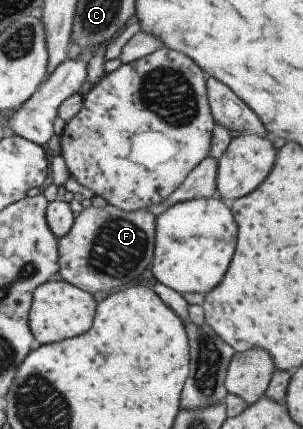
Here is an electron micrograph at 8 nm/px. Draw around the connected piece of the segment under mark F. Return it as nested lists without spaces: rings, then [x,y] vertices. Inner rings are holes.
[[[112,205],[83,208],[69,231],[57,239],[61,280],[87,293],[117,291],[133,283],[152,262],[154,216],[145,209],[125,211]]]

